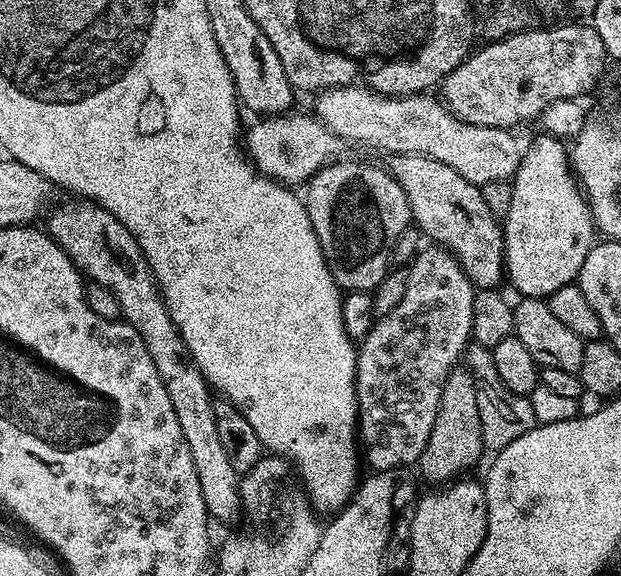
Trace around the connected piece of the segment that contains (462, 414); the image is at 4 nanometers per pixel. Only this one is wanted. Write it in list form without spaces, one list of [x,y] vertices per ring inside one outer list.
[[[454,368],[454,370],[449,373],[447,380],[443,384],[443,392],[439,396],[439,408],[435,412],[435,424],[431,428],[431,436],[427,436],[427,448],[423,448],[423,452],[421,453],[419,469],[421,469],[422,475],[420,474],[420,477],[422,479],[425,477],[427,481],[433,482],[429,484],[448,484],[454,480],[460,479],[462,476],[468,475],[465,473],[467,473],[468,470],[480,460],[481,454],[484,455],[485,453],[486,448],[485,441],[483,440],[483,428],[481,427],[481,417],[479,416],[479,396],[477,395],[477,385],[473,379],[473,374],[468,370],[468,368]]]

